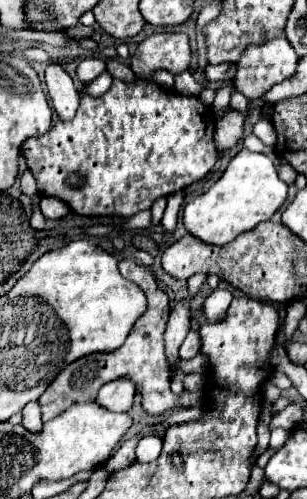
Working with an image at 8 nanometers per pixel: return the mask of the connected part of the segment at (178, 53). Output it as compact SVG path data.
M152 34L140 42L138 50L131 57L130 68L136 78L150 78L158 68L170 74L180 74L190 66L190 44L186 34Z

